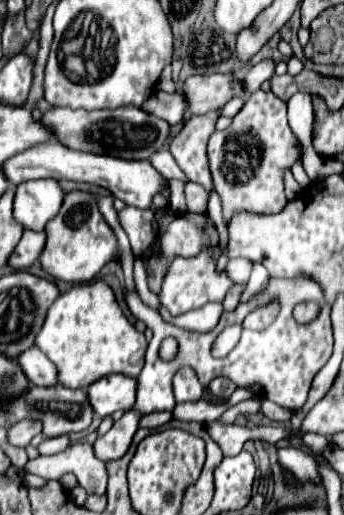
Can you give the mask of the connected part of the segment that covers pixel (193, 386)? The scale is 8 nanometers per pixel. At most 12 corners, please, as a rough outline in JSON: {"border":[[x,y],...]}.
{"border":[[193,368],[173,376],[177,402],[195,402],[203,386]]}

